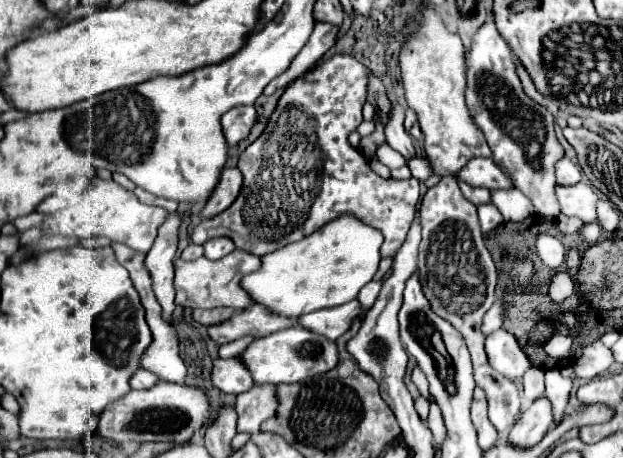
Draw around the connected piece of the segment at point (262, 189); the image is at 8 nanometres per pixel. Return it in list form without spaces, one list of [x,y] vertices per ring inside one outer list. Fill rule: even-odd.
[[[342,53],[330,59],[322,59],[304,77],[294,79],[280,95],[262,135],[252,145],[248,145],[238,159],[238,169],[242,171],[244,179],[240,195],[226,211],[196,225],[192,233],[192,243],[204,245],[206,239],[224,235],[234,241],[236,249],[262,257],[288,243],[300,241],[304,237],[304,221],[306,235],[310,235],[328,221],[350,213],[364,225],[376,227],[384,235],[384,243],[380,247],[382,259],[394,257],[394,251],[402,247],[417,211],[418,181],[414,177],[408,181],[398,181],[392,177],[382,179],[370,169],[366,157],[348,143],[348,133],[356,131],[358,123],[362,123],[362,105],[366,103],[368,73],[370,71],[352,55]]]

